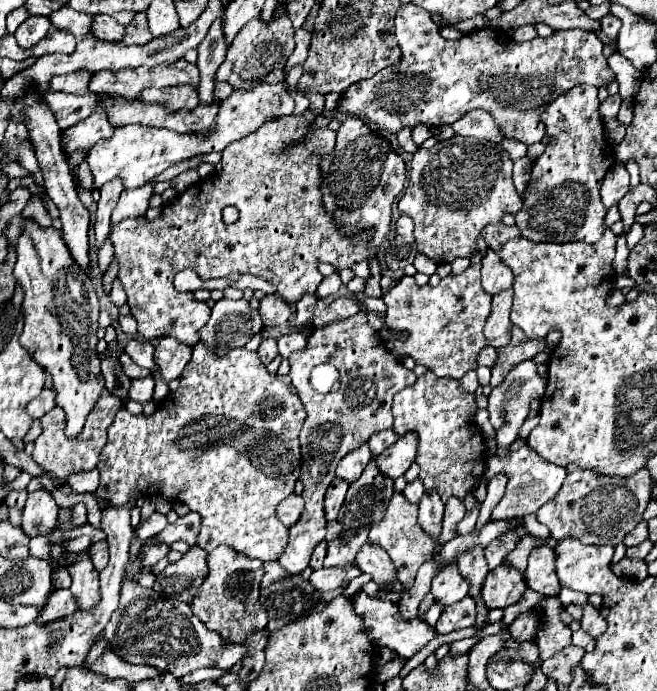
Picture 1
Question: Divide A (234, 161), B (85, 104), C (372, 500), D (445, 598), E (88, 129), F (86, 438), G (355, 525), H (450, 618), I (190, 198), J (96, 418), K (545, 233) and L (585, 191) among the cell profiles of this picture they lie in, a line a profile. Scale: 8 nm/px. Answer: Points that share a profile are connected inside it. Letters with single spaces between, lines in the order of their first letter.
A I
B
C G
D
E
F J
H
K L

